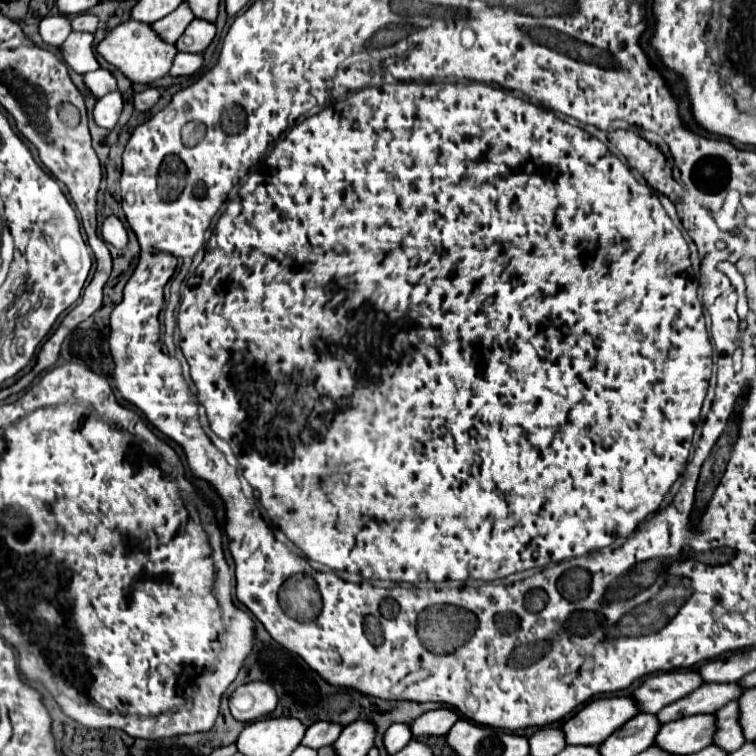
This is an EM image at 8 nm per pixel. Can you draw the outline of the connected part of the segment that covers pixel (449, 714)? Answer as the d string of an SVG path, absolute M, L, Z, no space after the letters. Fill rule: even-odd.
M432 710L410 722L410 730L414 738L420 736L446 736L458 716L452 710Z

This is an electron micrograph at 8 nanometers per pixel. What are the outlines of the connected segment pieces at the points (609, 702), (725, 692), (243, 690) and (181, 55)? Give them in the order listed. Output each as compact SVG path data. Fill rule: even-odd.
M632 696L600 698L580 708L570 720L562 724L564 740L568 746L594 746L602 744L614 728L620 728L630 716L636 716L638 708Z
M702 684L690 696L684 696L682 700L676 700L674 704L668 704L662 708L656 718L660 724L678 720L682 716L694 716L694 714L714 714L722 704L730 700L738 700L742 690L736 688L736 684Z
M250 682L236 688L230 696L230 712L240 722L254 722L276 708L274 688L262 682Z
M178 52L168 74L172 74L172 76L188 76L188 74L194 74L202 66L202 62L204 62L202 60L202 54Z

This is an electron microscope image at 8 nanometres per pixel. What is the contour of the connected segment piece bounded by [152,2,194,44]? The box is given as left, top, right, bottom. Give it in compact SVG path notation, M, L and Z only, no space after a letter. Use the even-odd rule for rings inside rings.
M184 2L170 14L170 16L164 16L162 20L154 22L152 24L152 30L162 38L166 40L168 44L176 44L176 40L184 34L184 30L188 28L188 24L194 20L194 14L190 12L190 8L184 6Z

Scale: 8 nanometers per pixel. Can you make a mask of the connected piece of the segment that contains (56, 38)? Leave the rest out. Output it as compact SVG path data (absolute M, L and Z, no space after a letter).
M56 14L56 16L46 16L42 22L40 22L40 36L46 44L50 46L60 46L68 34L72 32L72 26L70 26L70 20L62 14Z

